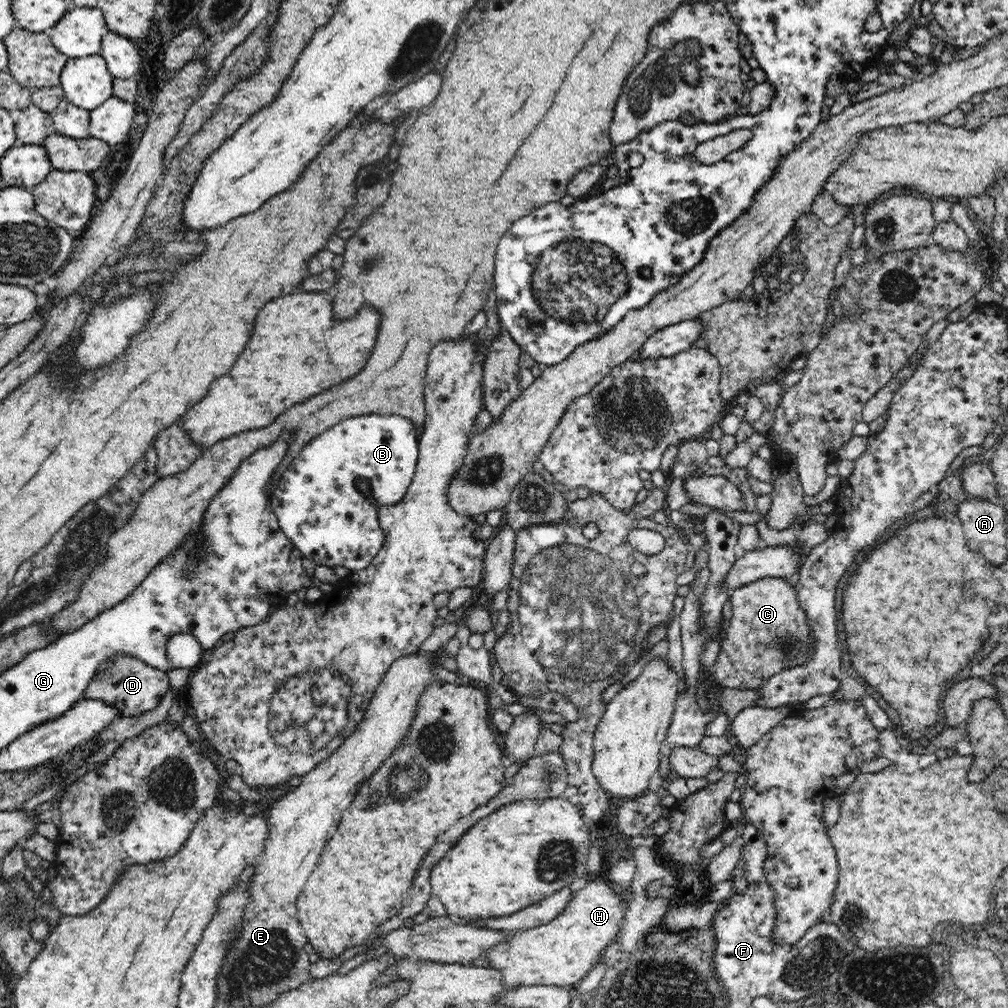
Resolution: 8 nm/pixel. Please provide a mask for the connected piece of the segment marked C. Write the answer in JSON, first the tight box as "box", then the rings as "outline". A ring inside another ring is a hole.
{"box":[712,577,814,690],"outline":[[[767,577],[734,589],[729,597],[732,605],[732,619],[726,630],[725,642],[721,644],[719,655],[712,667],[713,684],[722,688],[736,688],[739,690],[760,689],[768,678],[782,672],[786,668],[802,666],[812,660],[814,647],[811,628],[808,628],[806,614],[798,606],[795,586],[780,577]]]}

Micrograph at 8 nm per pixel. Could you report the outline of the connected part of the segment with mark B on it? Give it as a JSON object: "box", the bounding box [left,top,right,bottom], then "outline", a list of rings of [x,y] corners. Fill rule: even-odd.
{"box":[269,414,420,573],"outline":[[[366,414],[339,421],[299,450],[298,456],[283,470],[269,499],[278,526],[300,555],[317,566],[346,567],[350,573],[362,571],[372,564],[384,544],[378,512],[384,506],[398,504],[407,493],[416,470],[420,430],[420,426],[403,416]],[[356,479],[366,479],[370,483],[368,496],[357,489]]]}

